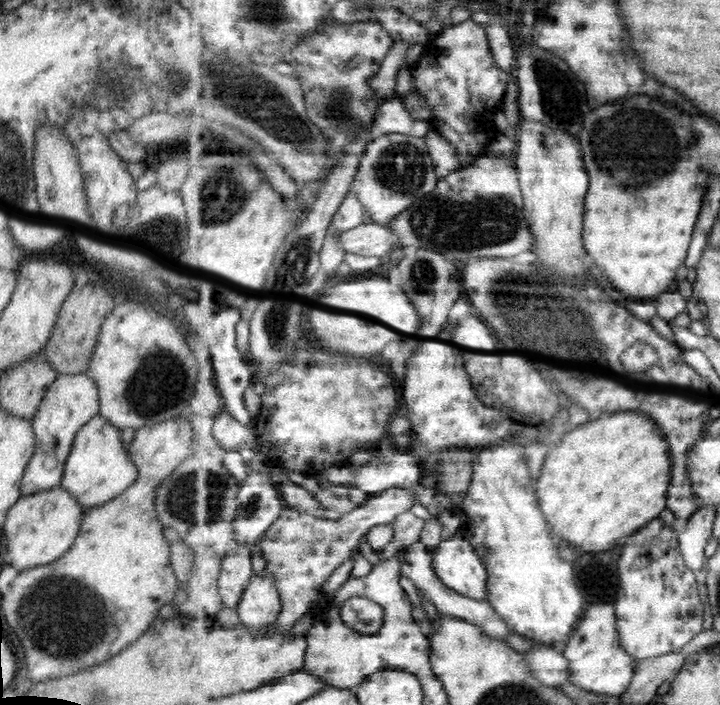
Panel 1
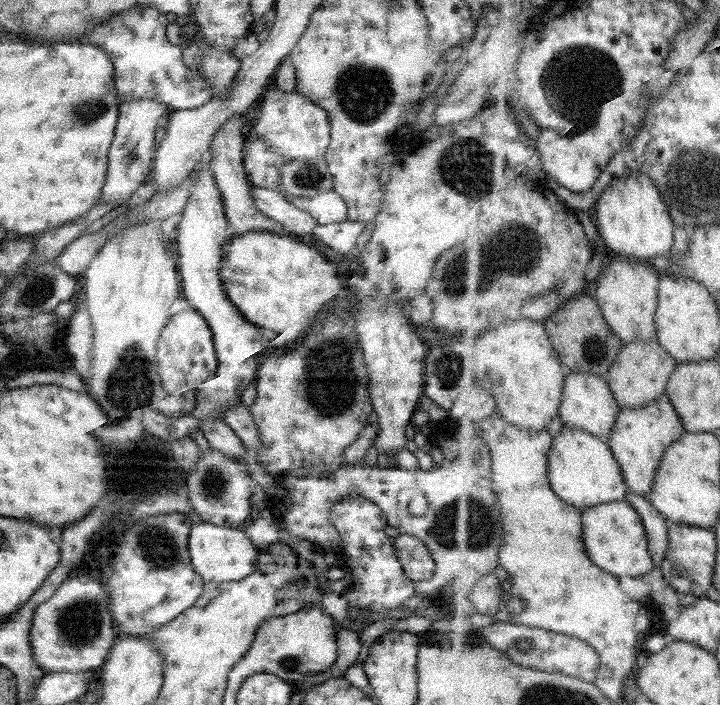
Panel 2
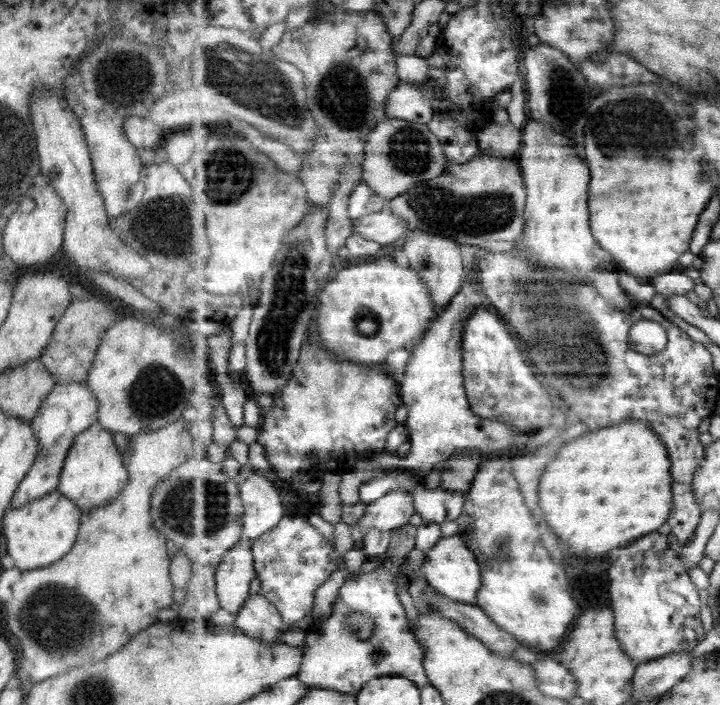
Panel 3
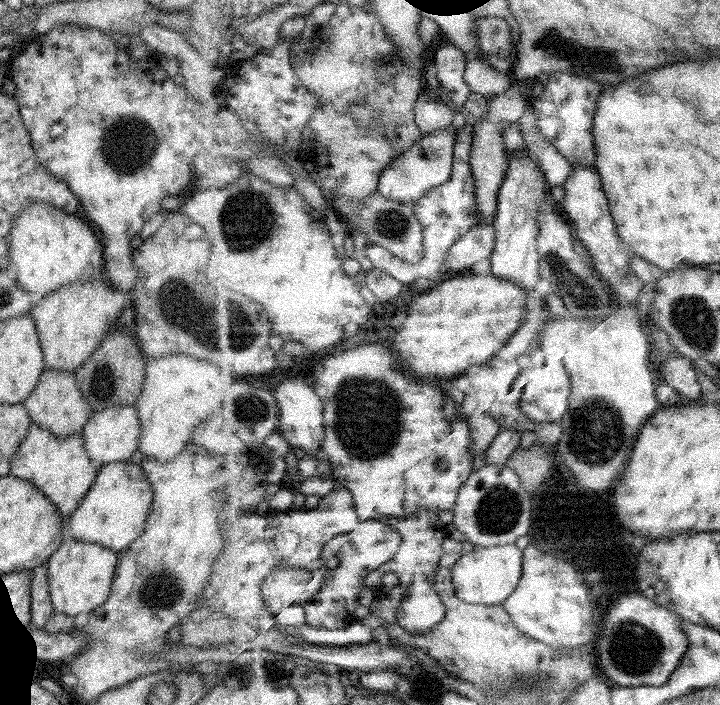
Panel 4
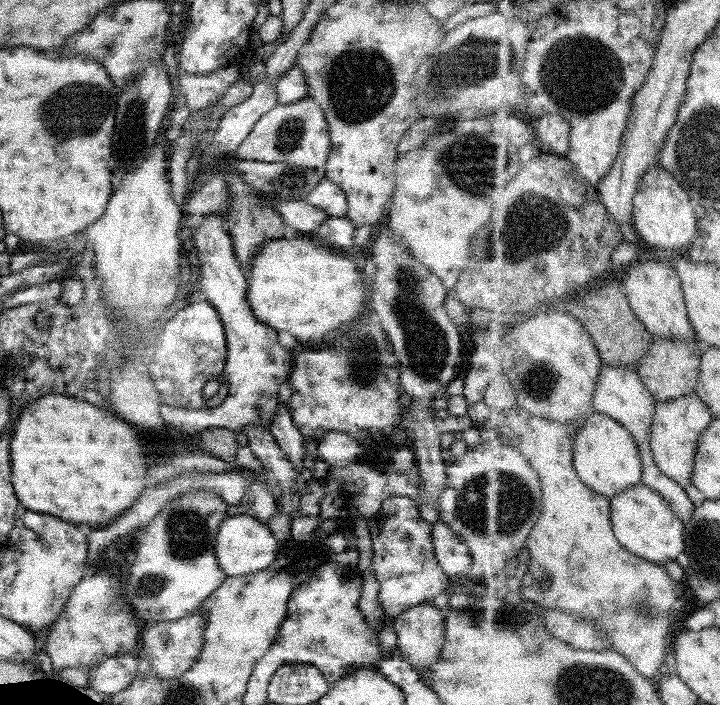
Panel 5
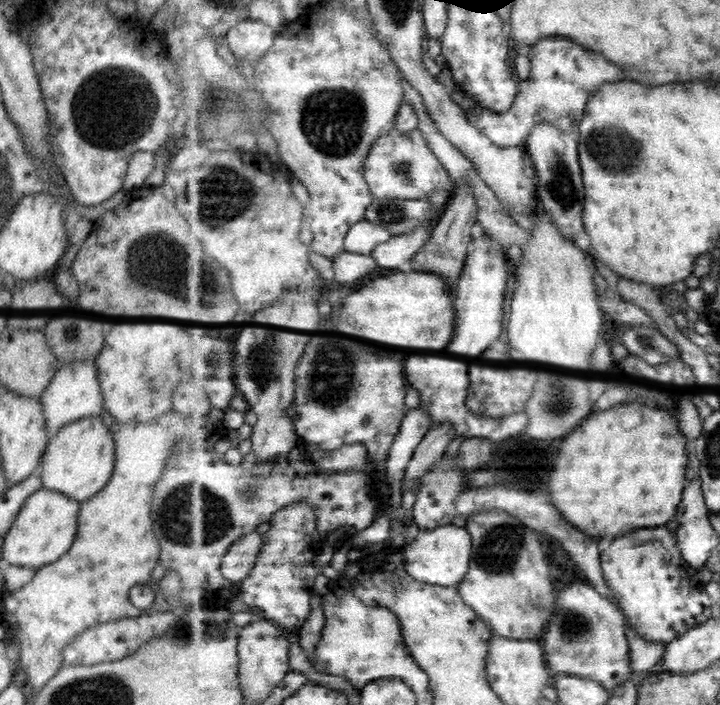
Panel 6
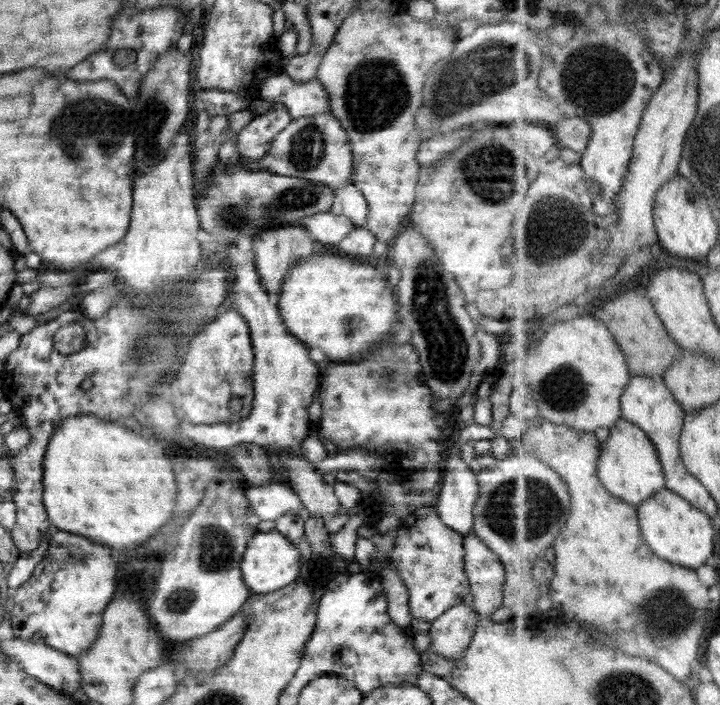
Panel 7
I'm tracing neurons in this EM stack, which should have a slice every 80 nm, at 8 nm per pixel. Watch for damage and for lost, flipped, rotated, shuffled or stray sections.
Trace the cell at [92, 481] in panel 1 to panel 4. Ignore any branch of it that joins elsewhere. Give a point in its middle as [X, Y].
[114, 511]

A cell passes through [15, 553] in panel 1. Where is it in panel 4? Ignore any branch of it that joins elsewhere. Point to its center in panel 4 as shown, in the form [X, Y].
[79, 575]

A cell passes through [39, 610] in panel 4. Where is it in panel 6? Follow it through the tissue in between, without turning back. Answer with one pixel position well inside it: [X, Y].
[4, 508]

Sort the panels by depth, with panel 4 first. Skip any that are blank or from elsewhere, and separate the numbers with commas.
4, 2, 6, 5, 7, 3, 1

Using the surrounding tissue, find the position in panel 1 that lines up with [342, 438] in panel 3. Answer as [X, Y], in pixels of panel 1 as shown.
[344, 431]

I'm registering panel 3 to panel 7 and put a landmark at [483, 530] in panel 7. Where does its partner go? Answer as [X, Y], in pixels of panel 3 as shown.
[236, 530]

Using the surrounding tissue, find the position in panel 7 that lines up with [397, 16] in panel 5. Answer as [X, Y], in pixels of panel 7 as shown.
[413, 25]

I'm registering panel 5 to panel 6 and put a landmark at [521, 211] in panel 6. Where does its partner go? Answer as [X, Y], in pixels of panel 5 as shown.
[172, 170]

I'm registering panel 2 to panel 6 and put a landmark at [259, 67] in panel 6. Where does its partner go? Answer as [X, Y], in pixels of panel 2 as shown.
[437, 40]

